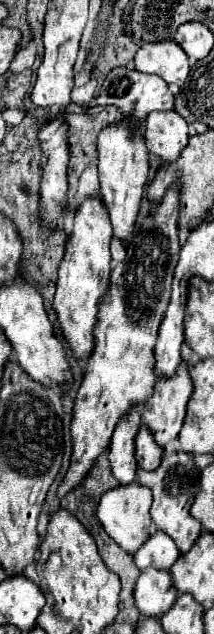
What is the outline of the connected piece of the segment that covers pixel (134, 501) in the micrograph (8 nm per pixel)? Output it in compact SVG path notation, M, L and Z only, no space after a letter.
M136 481L130 485L120 485L116 489L110 489L102 495L98 505L98 519L104 527L104 531L126 551L136 553L136 549L142 547L142 543L152 533L152 517L150 517L150 505L152 505L152 491L138 485Z

